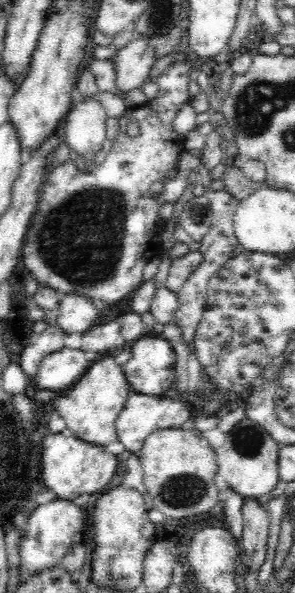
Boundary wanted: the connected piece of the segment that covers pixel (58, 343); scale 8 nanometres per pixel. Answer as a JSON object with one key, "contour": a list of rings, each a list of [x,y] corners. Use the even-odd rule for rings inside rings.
{"contour":[[[47,325],[46,330],[26,344],[20,354],[20,367],[32,380],[38,374],[39,365],[46,356],[65,348],[66,334],[58,325]]]}

